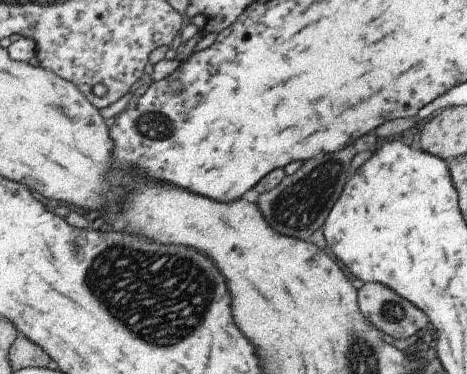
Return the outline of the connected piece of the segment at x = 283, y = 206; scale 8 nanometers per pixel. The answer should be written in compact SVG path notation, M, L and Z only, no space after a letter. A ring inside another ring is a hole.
M371 132L371 134L357 138L353 144L345 146L339 152L317 154L317 158L305 160L295 174L285 176L275 188L257 196L255 202L257 202L257 208L261 210L265 222L279 234L285 234L291 238L301 238L301 240L309 238L315 230L322 228L325 217L343 190L347 176L353 172L349 168L351 158L361 150L371 150L375 144L377 144L377 138Z

